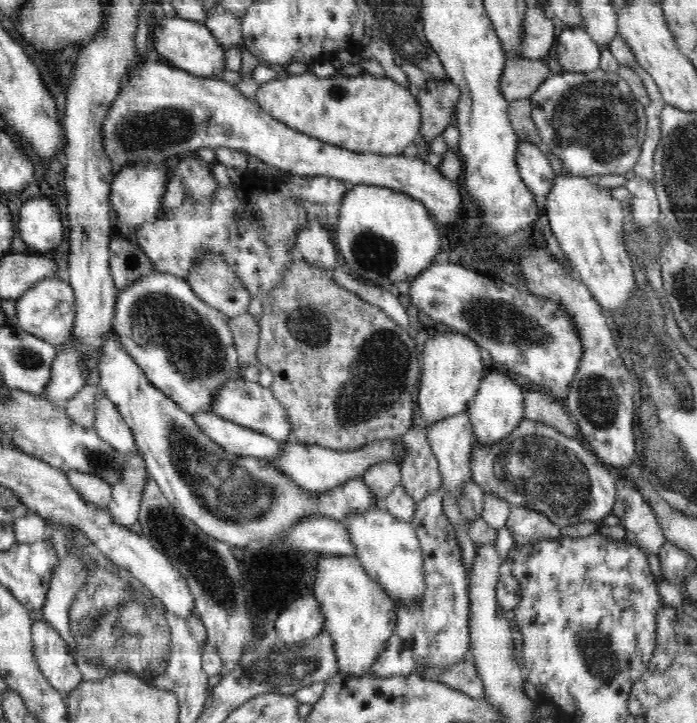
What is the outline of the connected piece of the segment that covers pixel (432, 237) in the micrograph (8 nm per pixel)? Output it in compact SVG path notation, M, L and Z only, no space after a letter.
M350 186L340 203L335 248L347 270L362 281L380 287L413 280L435 262L440 244L447 243L426 207L393 188Z

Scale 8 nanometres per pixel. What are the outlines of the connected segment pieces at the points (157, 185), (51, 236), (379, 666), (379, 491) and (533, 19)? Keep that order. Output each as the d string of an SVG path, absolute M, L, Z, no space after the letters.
M134 166L134 168L122 168L122 171L113 172L110 189L110 205L113 208L114 222L123 228L127 225L134 228L142 227L157 220L162 202L167 189L168 168L155 168L155 166Z
M47 196L24 202L18 214L20 238L34 250L46 254L64 240L64 224L57 206Z
M394 633L386 641L385 649L376 657L370 674L380 678L408 676L416 669L417 660L410 645Z
M394 461L375 465L364 476L364 484L379 504L401 483L401 468Z
M538 7L526 9L522 31L520 57L537 60L548 55L556 36L552 21L545 12Z

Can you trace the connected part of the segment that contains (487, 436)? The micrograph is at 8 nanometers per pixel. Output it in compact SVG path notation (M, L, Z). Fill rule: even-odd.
M486 372L481 380L478 392L467 408L467 414L471 420L474 430L474 441L482 445L492 445L509 436L524 420L524 404L525 404L525 383L518 377L511 375L512 378L498 374L498 372Z

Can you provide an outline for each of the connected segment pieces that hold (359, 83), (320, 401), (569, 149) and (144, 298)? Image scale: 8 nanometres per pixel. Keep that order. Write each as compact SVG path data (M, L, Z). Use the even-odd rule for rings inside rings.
M310 72L302 75L280 76L258 86L256 100L259 107L272 118L310 138L350 152L366 155L402 155L411 149L420 136L421 112L413 88L404 88L387 76L376 77L363 73L358 76L337 74L334 78L320 78Z
M305 260L293 261L282 272L281 280L274 284L274 288L261 297L263 311L258 318L260 325L260 340L258 342L257 357L259 365L265 365L272 371L273 381L270 388L279 404L282 404L291 425L291 438L306 445L317 445L335 451L353 451L364 448L366 444L382 439L400 438L412 428L414 420L414 398L418 394L418 384L421 378L421 366L414 340L408 335L408 329L401 327L378 306L364 302L353 292L338 286L335 280L324 269L310 265Z
M561 71L529 96L531 118L547 146L570 175L622 176L637 163L646 138L646 113L629 84L616 73Z
M155 271L136 279L117 292L113 333L123 350L141 368L151 386L162 391L182 412L194 415L211 411L218 396L216 390L230 379L238 377L241 361L234 346L228 319L226 315L199 299L186 278Z

